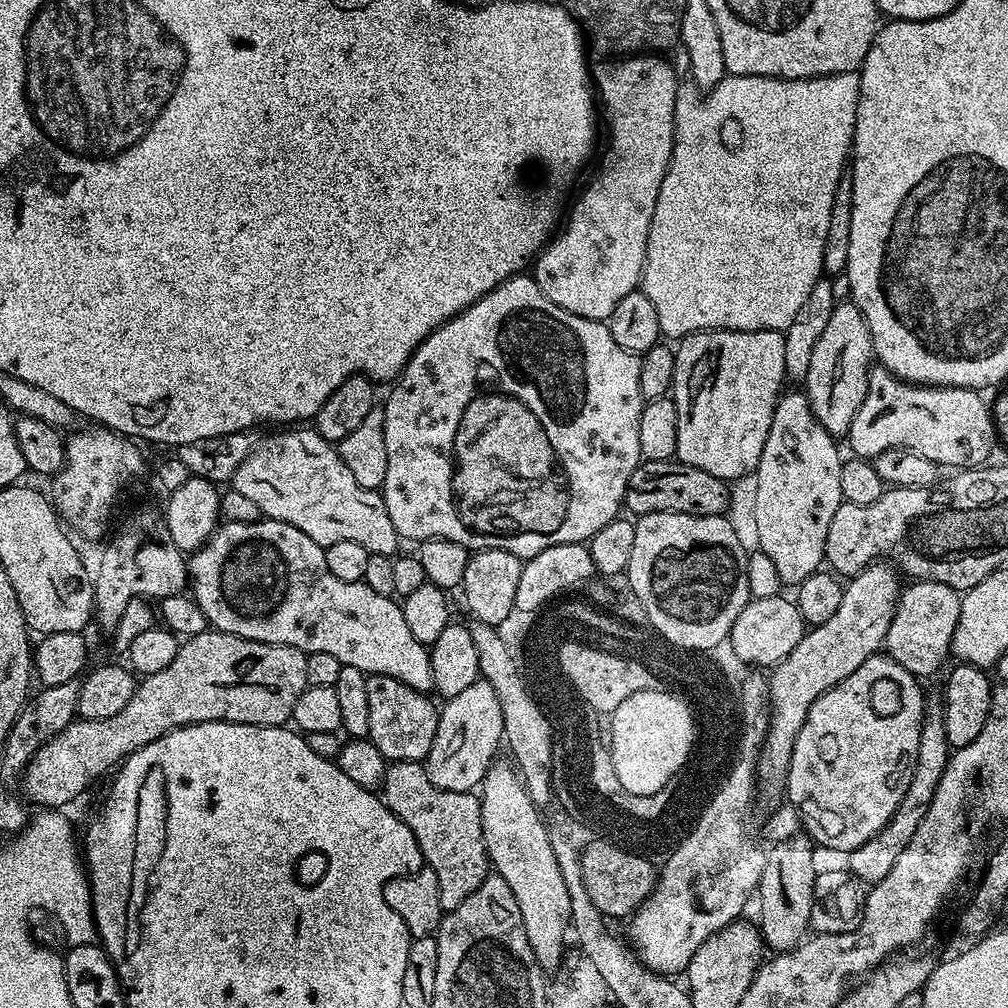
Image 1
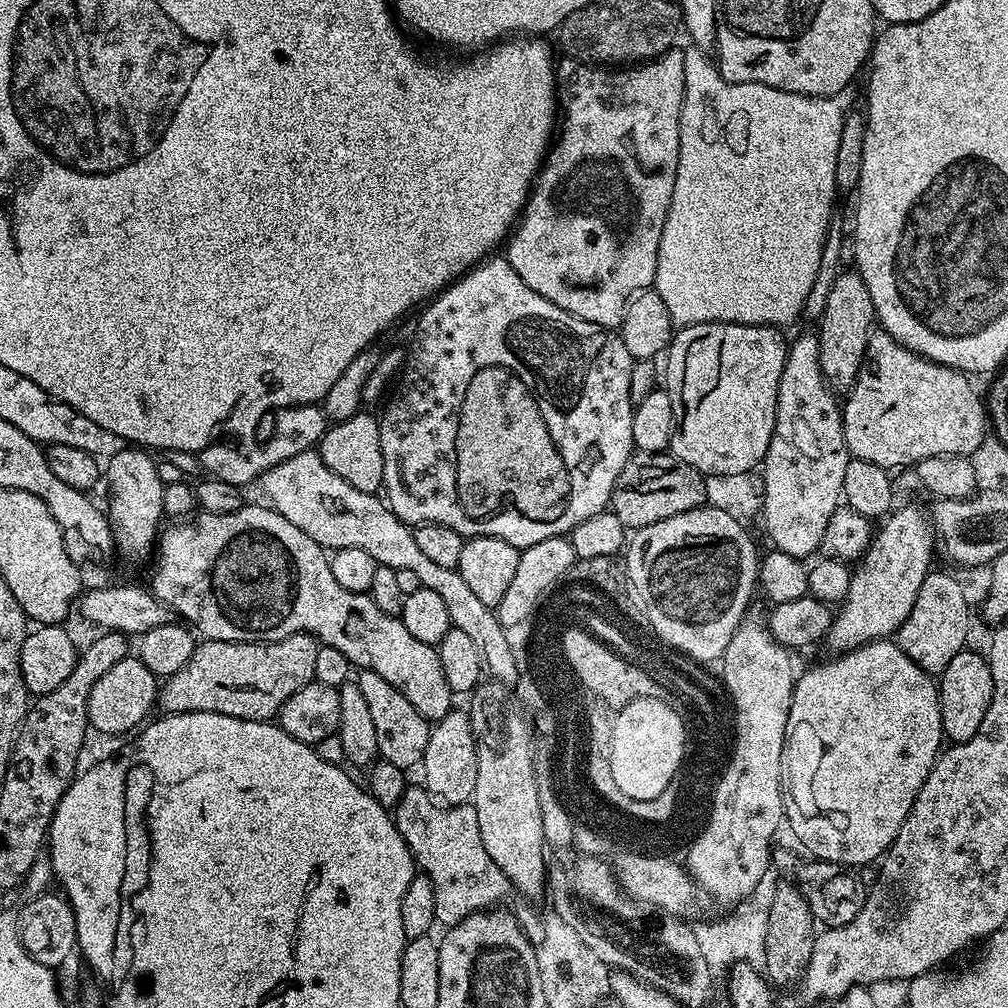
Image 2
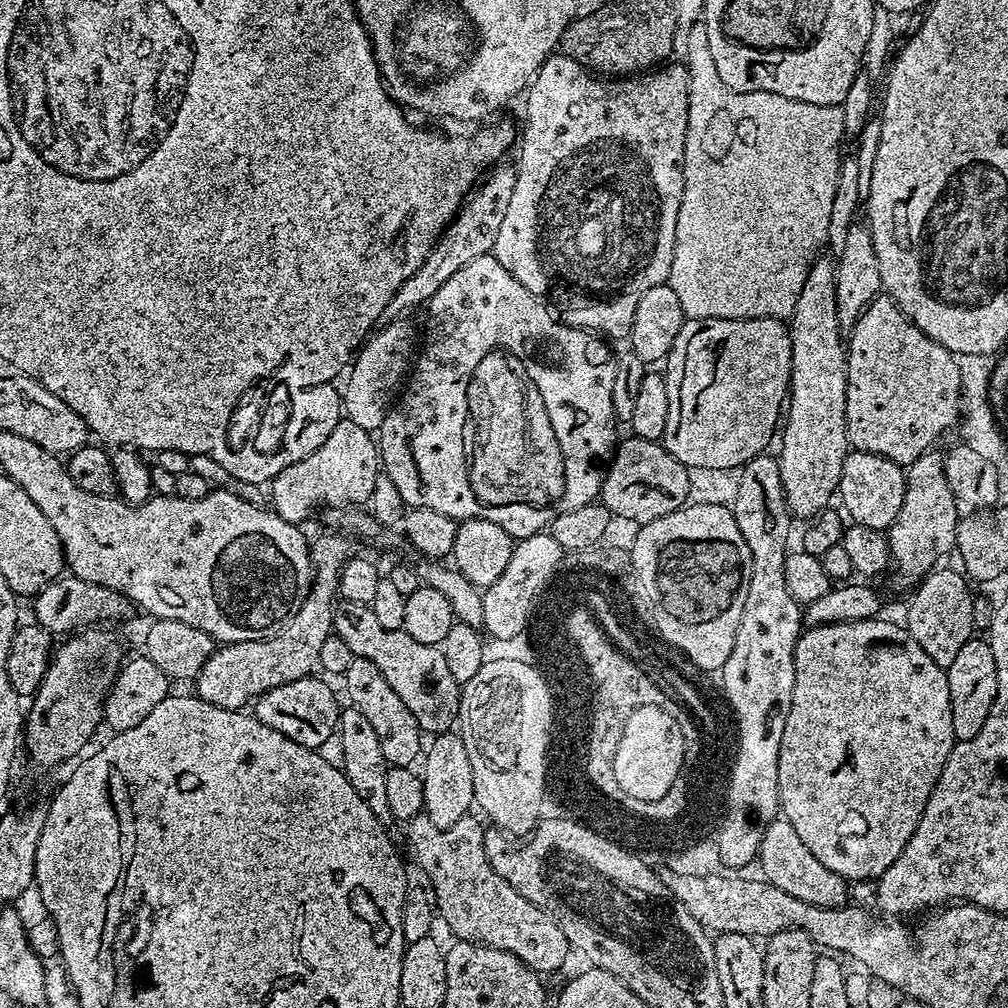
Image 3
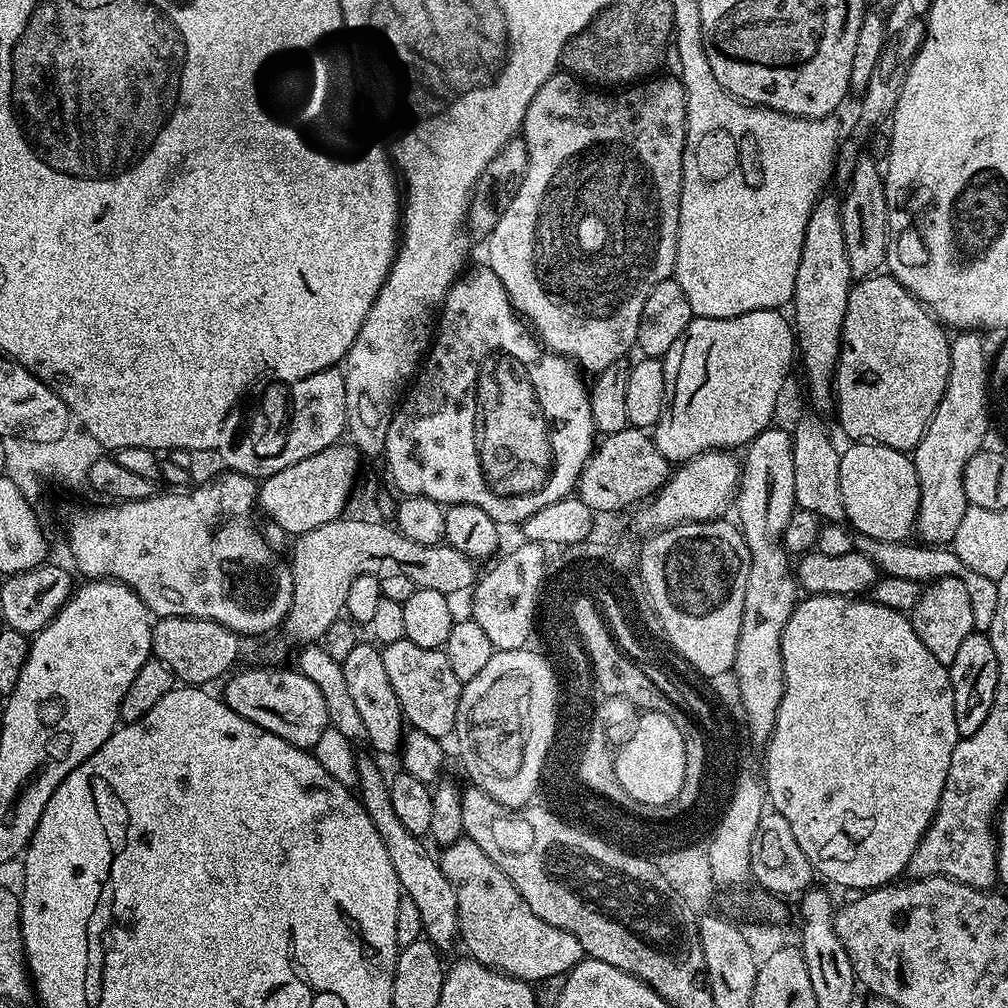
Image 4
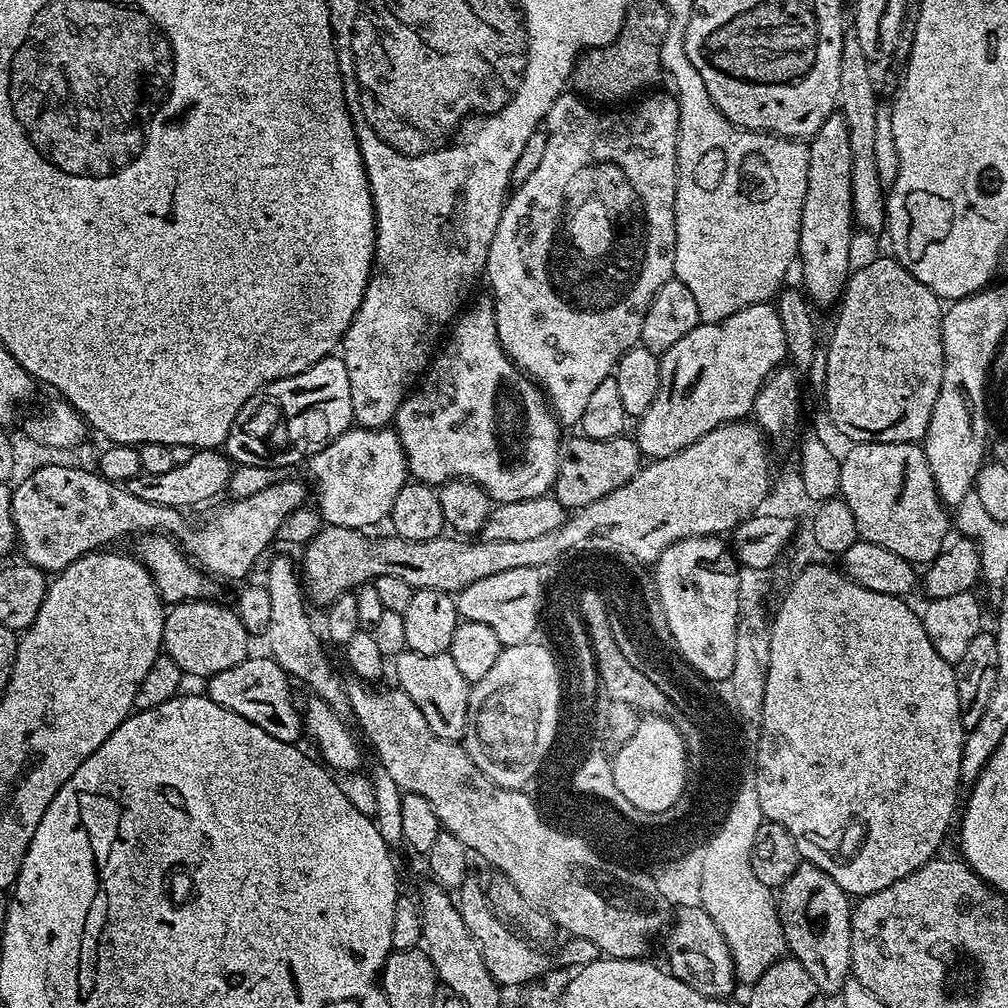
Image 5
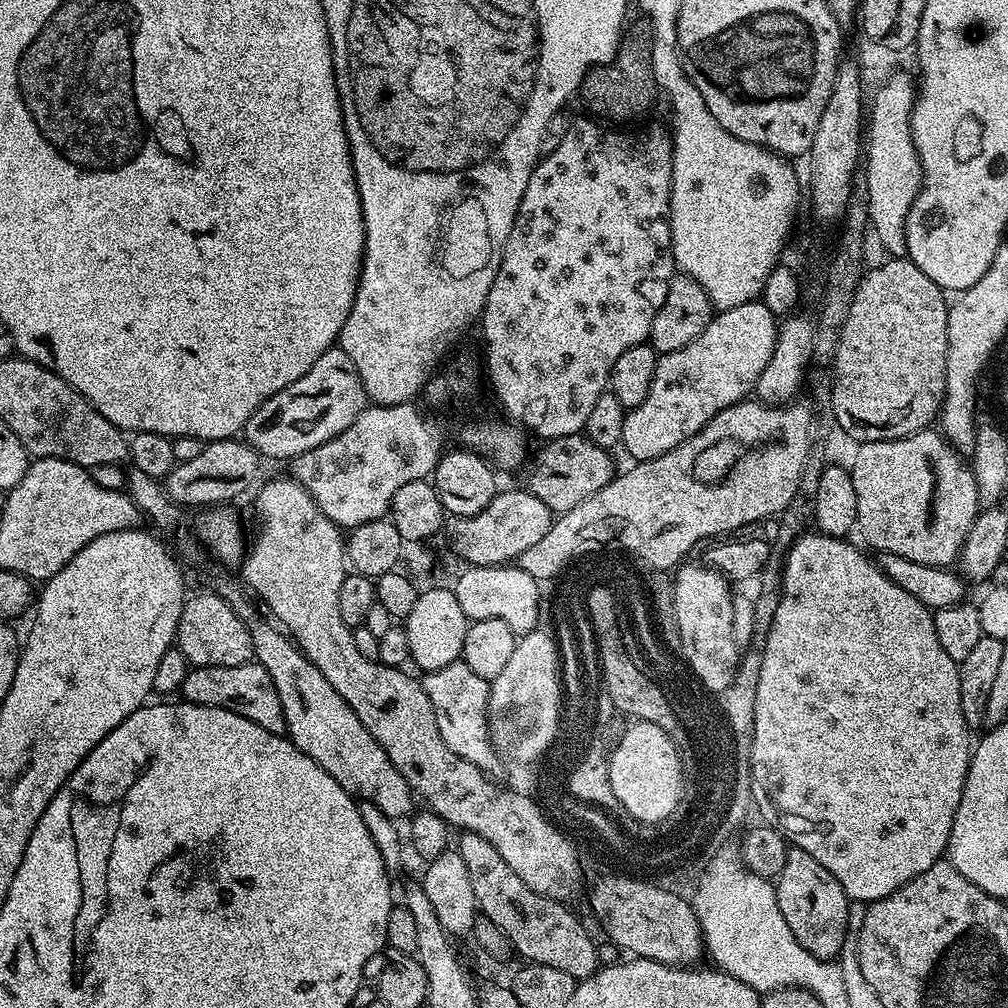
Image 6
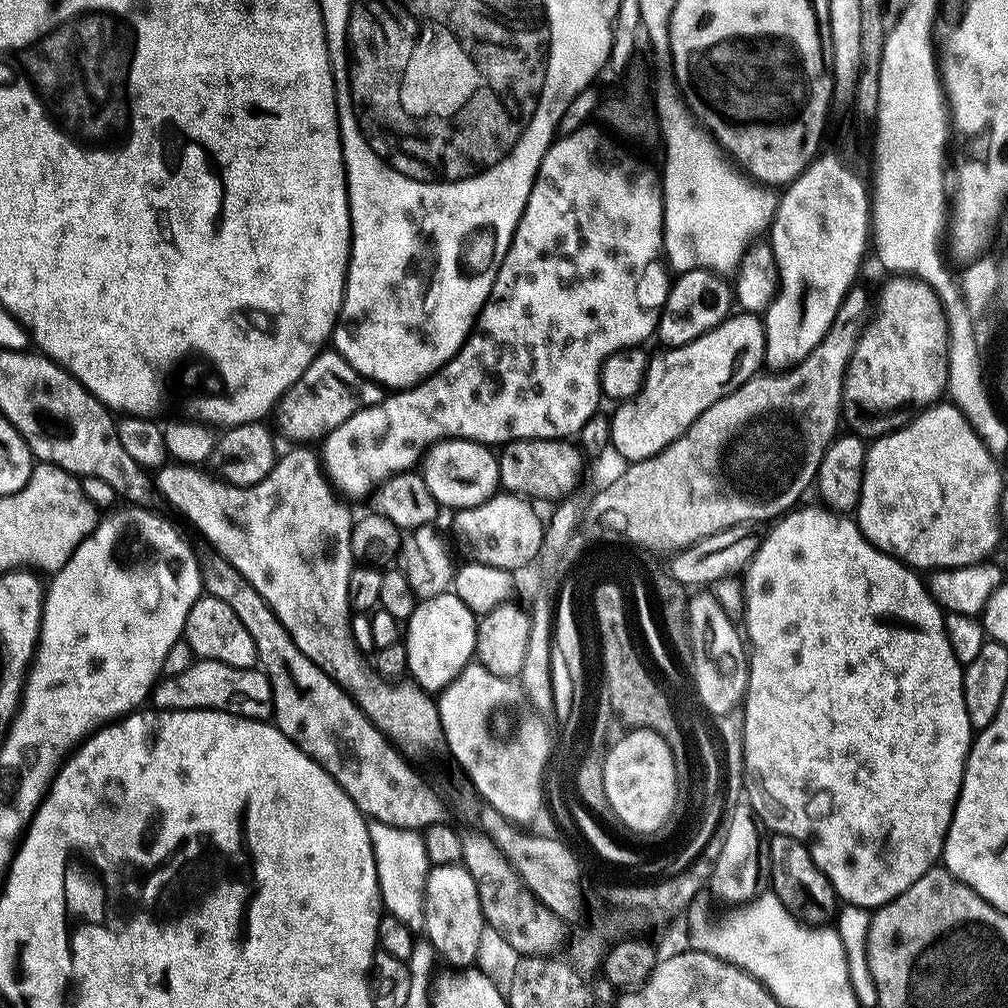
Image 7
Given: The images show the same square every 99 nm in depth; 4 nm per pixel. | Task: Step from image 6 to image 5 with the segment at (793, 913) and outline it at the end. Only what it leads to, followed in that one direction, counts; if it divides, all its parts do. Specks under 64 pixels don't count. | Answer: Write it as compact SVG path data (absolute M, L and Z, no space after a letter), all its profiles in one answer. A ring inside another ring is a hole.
M801 862L778 890L778 911L791 959L806 966L817 993L839 993L852 970L852 908L848 893L818 866Z

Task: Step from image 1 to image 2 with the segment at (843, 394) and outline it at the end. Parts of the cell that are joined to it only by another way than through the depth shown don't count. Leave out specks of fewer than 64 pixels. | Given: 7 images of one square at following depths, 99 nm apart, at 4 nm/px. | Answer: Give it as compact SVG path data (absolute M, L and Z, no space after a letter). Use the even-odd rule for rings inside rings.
M855 270L841 271L826 298L824 312L818 321L820 365L824 381L833 389L847 390L856 381L864 364L864 352L868 349L868 338L874 331L875 320L874 302L870 302L870 290L866 290L866 282L862 282L859 272Z

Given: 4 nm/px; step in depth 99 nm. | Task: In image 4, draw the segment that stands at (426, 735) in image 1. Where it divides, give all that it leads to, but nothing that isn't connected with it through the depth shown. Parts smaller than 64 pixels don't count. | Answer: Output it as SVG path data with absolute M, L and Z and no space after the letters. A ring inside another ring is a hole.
M357 642L354 650L350 650L350 654L341 663L342 675L346 678L347 689L355 709L362 718L367 743L372 743L376 752L399 753L406 735L406 717L398 702L398 694L394 694L394 686L390 686L380 648L375 643L367 643Z

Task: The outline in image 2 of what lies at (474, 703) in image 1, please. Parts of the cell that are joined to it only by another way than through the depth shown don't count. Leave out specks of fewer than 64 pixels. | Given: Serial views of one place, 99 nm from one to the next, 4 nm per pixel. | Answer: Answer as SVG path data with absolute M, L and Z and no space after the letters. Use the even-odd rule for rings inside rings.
M453 710L446 718L431 725L432 733L426 742L422 769L424 768L423 787L437 801L445 805L467 804L474 794L478 782L478 754L476 753L476 736L472 733L472 722L467 711Z

